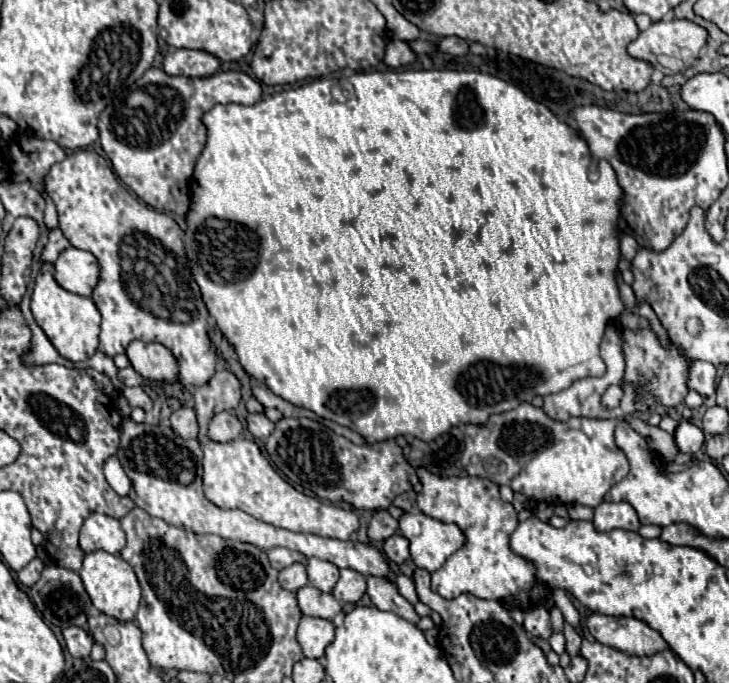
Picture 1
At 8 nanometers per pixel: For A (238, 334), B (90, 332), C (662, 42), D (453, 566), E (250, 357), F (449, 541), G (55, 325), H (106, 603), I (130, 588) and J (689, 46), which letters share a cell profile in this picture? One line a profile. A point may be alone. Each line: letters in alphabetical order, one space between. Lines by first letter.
A E
B G
C J
D
F
H I

